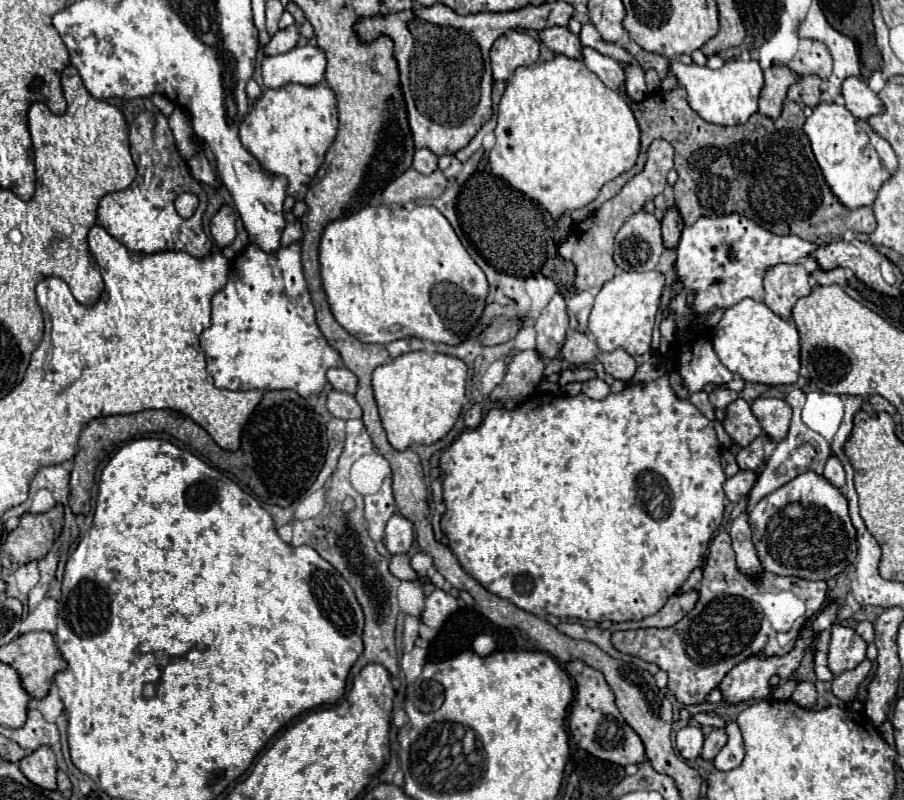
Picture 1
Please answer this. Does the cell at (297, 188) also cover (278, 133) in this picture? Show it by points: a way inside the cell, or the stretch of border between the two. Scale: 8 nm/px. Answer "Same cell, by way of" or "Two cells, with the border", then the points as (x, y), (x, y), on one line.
Same cell, by way of (283, 162)

